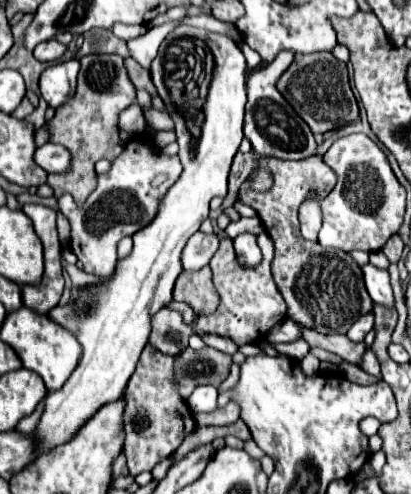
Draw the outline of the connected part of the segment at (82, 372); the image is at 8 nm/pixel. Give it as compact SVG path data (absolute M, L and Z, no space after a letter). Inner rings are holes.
M176 27L160 45L156 59L152 61L152 81L162 97L166 111L170 113L176 135L178 135L178 157L184 165L180 179L166 191L160 201L158 213L150 225L134 233L134 249L128 257L118 259L116 271L96 285L80 287L80 295L72 299L68 305L54 307L48 317L58 325L66 327L84 347L82 359L70 379L64 383L62 389L52 391L44 397L44 411L40 421L34 429L34 451L40 457L46 451L52 451L58 445L68 443L78 429L106 403L118 401L126 389L126 381L132 377L138 357L148 343L150 337L150 317L164 309L172 301L172 289L182 273L182 249L186 241L200 229L200 223L210 213L212 197L226 197L228 191L228 173L232 159L240 147L244 137L242 121L244 121L244 105L246 105L246 59L240 47L226 35L208 33L196 27Z

